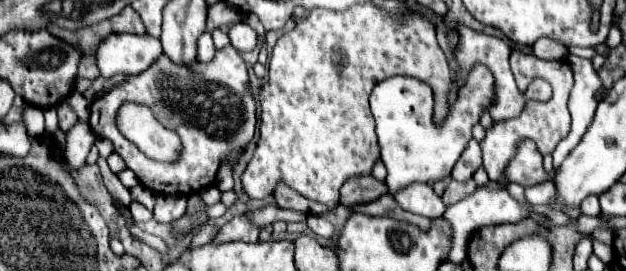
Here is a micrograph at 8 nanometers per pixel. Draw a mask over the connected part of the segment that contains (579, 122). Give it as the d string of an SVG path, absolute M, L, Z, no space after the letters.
M569 54L567 62L575 74L575 86L573 86L571 98L569 98L569 112L571 112L573 124L571 124L569 136L563 138L553 152L553 166L555 168L579 144L579 140L583 138L583 134L591 126L593 116L595 116L595 108L597 108L595 92L601 88L601 80L599 80L597 72L593 70L591 60Z

